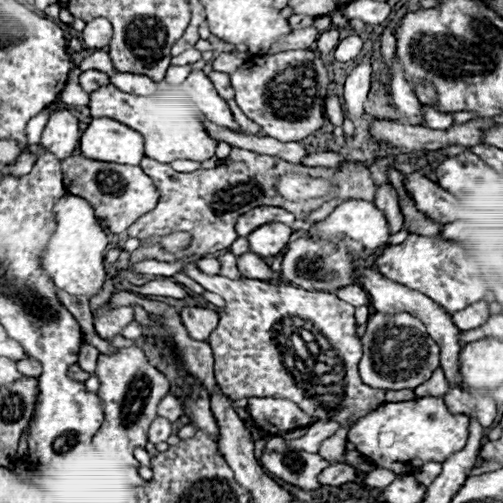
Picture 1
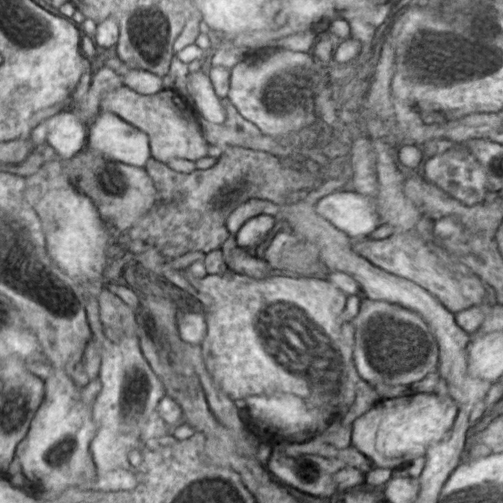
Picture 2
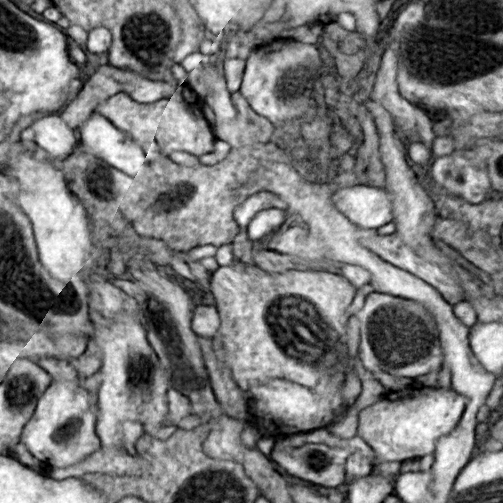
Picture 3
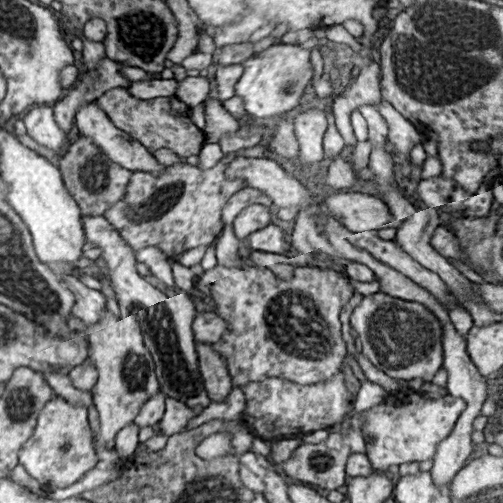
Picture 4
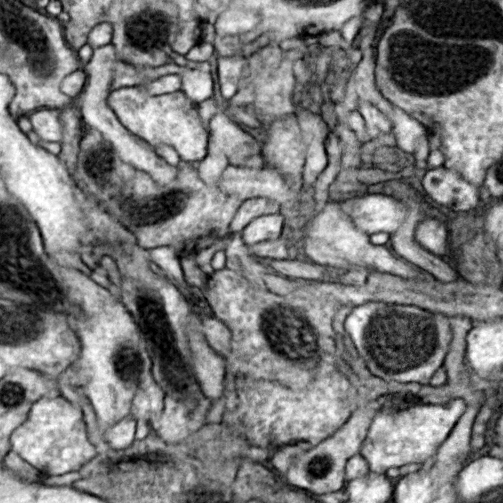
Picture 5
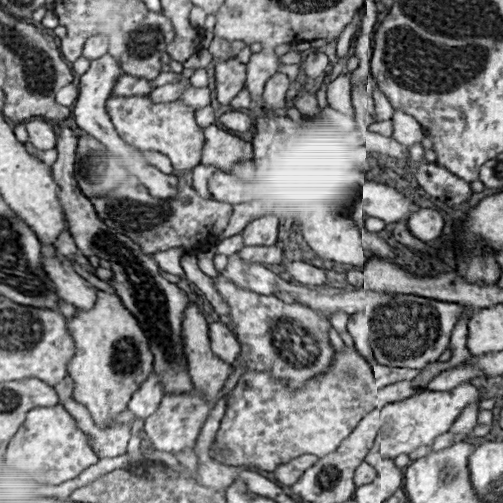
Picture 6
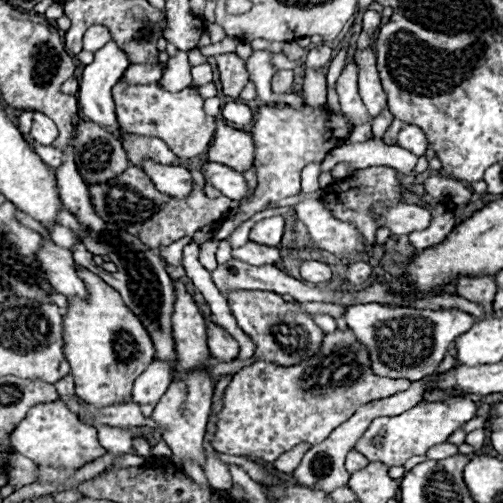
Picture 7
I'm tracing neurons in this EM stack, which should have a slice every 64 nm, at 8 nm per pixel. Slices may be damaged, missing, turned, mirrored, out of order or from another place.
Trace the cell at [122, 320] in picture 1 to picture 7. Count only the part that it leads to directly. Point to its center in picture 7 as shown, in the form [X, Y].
[57, 263]

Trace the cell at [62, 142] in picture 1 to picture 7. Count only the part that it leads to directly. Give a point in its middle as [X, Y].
[44, 130]

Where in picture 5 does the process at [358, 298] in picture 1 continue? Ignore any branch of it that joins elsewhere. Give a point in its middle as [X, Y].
[357, 278]

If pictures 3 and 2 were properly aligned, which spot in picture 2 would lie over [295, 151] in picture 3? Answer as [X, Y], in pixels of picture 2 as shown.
[283, 159]

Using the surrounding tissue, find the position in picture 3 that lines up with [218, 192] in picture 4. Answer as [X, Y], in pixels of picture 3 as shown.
[230, 194]

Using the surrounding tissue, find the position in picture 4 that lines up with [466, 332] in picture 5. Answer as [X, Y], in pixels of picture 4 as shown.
[468, 330]

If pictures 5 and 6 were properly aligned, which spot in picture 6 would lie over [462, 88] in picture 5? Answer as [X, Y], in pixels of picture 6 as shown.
[460, 87]

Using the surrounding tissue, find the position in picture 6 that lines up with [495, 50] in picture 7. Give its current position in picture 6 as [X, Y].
[494, 50]

